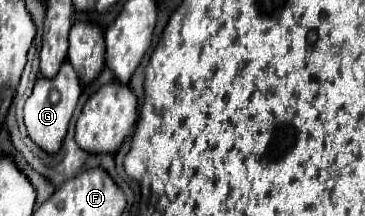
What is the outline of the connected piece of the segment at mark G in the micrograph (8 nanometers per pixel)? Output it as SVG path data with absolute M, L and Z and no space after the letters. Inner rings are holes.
M68 62L62 64L56 78L38 78L36 80L34 92L30 94L30 98L24 104L24 124L26 124L28 136L32 138L32 142L36 146L40 146L44 152L56 154L60 150L62 140L64 140L66 130L68 130L68 122L74 114L74 108L78 104L80 94L82 94L82 88L80 88L78 76ZM54 90L58 92L58 96L52 96Z

